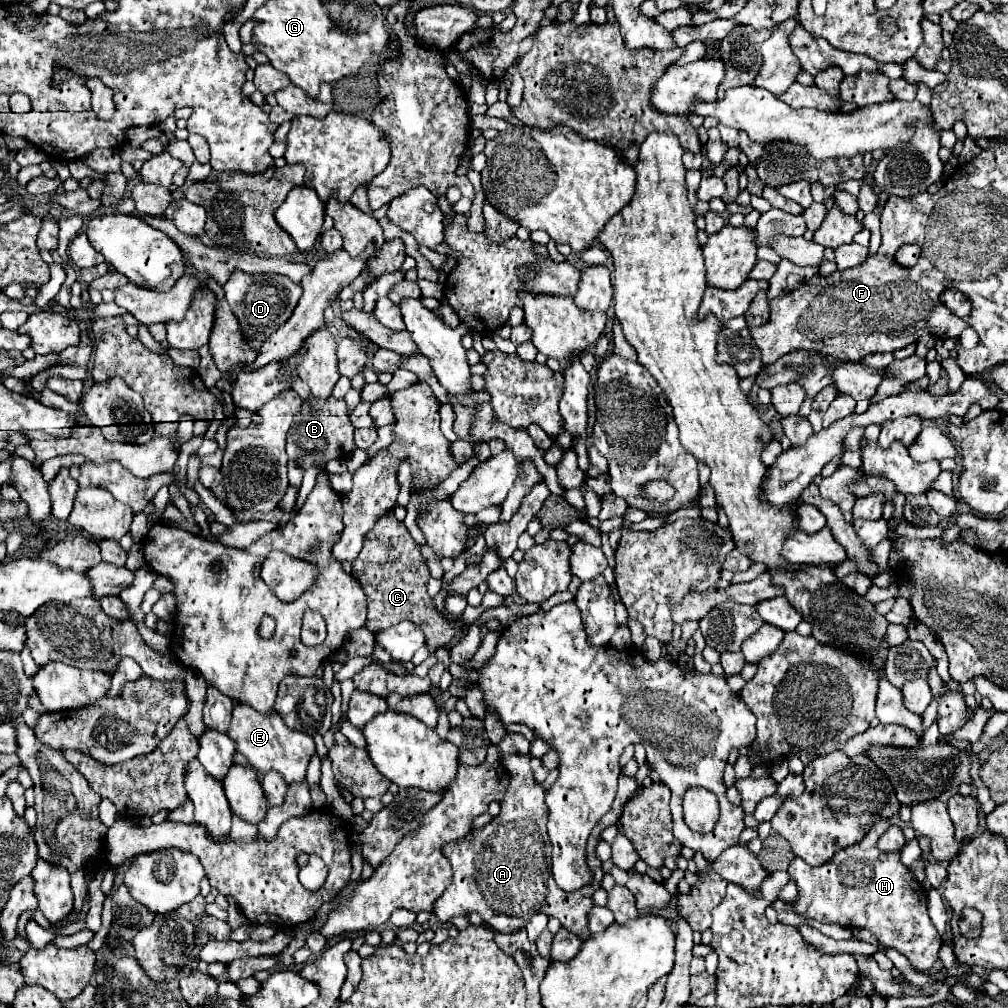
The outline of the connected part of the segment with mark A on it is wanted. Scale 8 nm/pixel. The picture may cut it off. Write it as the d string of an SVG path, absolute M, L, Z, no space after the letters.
M510 754L510 756L502 756L502 766L504 770L508 772L510 776L510 784L508 784L508 790L500 802L500 814L496 818L492 818L490 824L486 824L484 828L480 830L472 830L468 836L464 836L462 840L456 840L456 842L448 842L442 852L444 856L450 860L452 864L452 872L454 872L454 878L452 878L452 884L446 888L446 892L442 894L442 898L436 900L436 906L434 906L434 914L440 922L446 922L450 920L452 916L466 916L466 912L478 912L482 916L482 920L494 928L496 932L516 932L520 928L526 926L528 918L532 914L536 914L536 910L548 914L548 916L556 916L562 924L562 928L570 930L572 934L576 934L578 938L588 938L588 920L586 920L586 914L588 914L588 906L594 906L592 902L592 892L596 888L600 888L600 880L604 876L602 870L602 862L596 858L594 854L594 848L600 840L600 832L606 828L606 826L612 826L618 822L620 818L620 810L622 806L636 794L636 790L640 788L638 782L634 778L628 778L628 776L620 776L618 780L618 792L616 792L616 798L614 798L614 806L610 810L610 814L606 814L598 824L596 828L592 830L592 836L589 836L586 847L586 864L590 866L592 870L592 884L584 886L582 890L576 890L576 892L564 892L556 886L550 870L548 870L548 858L550 858L550 846L548 846L548 834L546 834L546 810L544 810L544 788L534 780L534 774L530 770L530 756L522 756L522 754Z

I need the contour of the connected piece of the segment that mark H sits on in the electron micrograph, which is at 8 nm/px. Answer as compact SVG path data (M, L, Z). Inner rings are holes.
M880 820L866 834L862 842L840 850L824 866L808 866L802 858L794 858L788 866L788 874L798 884L798 904L788 906L776 900L772 906L776 912L796 912L808 914L808 918L840 924L844 928L868 928L884 946L898 950L908 956L910 964L920 972L930 970L934 960L938 960L938 950L942 938L932 926L926 910L926 892L920 882L916 882L910 870L902 864L900 854L880 852L876 842L888 830L890 822Z

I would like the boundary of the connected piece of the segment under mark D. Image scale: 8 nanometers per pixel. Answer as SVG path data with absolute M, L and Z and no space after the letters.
M234 270L230 274L230 280L224 284L224 292L232 312L240 320L244 336L248 336L248 342L256 350L260 350L264 338L272 334L276 326L282 326L290 318L292 310L296 308L296 302L300 300L302 286L280 274L246 274L242 270Z

